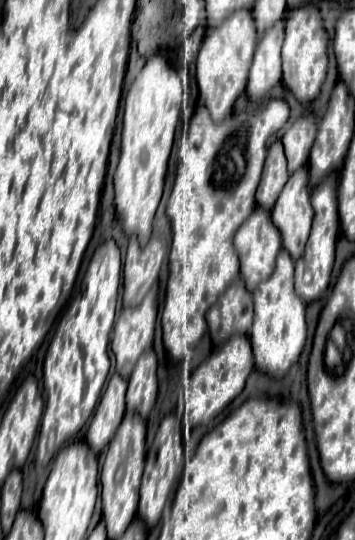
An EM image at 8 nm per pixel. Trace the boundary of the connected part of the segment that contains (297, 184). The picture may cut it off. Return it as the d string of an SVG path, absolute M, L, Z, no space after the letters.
M302 166L302 170L290 174L272 210L272 220L282 234L282 246L292 254L292 258L298 258L302 254L314 218L308 184L310 174L308 168Z

